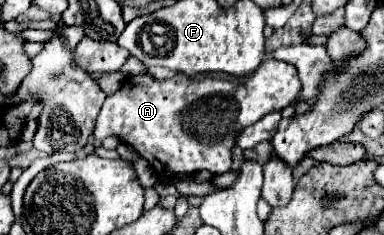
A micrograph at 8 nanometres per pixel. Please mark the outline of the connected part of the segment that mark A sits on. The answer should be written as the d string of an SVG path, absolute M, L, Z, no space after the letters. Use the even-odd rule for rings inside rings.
M266 61L254 71L252 75L234 77L223 73L198 74L188 77L184 73L174 75L172 79L152 79L152 75L136 75L128 77L122 85L122 89L110 97L106 97L102 111L96 119L94 137L96 141L102 141L104 137L118 137L120 141L128 143L138 151L140 157L144 157L152 169L160 177L172 177L180 173L198 173L198 171L210 171L214 175L222 175L230 169L232 163L232 147L236 141L238 131L244 127L260 121L264 115L272 111L282 111L288 105L294 105L300 101L302 95L302 83L298 79L298 71L294 65L284 61Z

